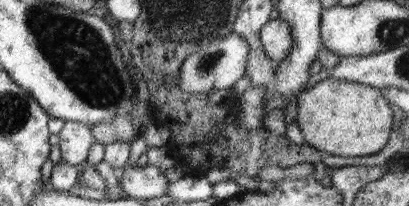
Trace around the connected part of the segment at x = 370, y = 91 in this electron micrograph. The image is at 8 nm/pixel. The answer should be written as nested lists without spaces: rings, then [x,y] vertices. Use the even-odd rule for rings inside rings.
[[[326,78],[317,82],[312,88],[305,89],[296,96],[297,118],[296,124],[301,129],[304,143],[315,145],[317,149],[325,151],[326,155],[339,155],[339,157],[357,157],[379,153],[390,141],[389,133],[393,129],[393,109],[389,100],[381,95],[382,91],[362,83],[347,81],[346,79]]]

